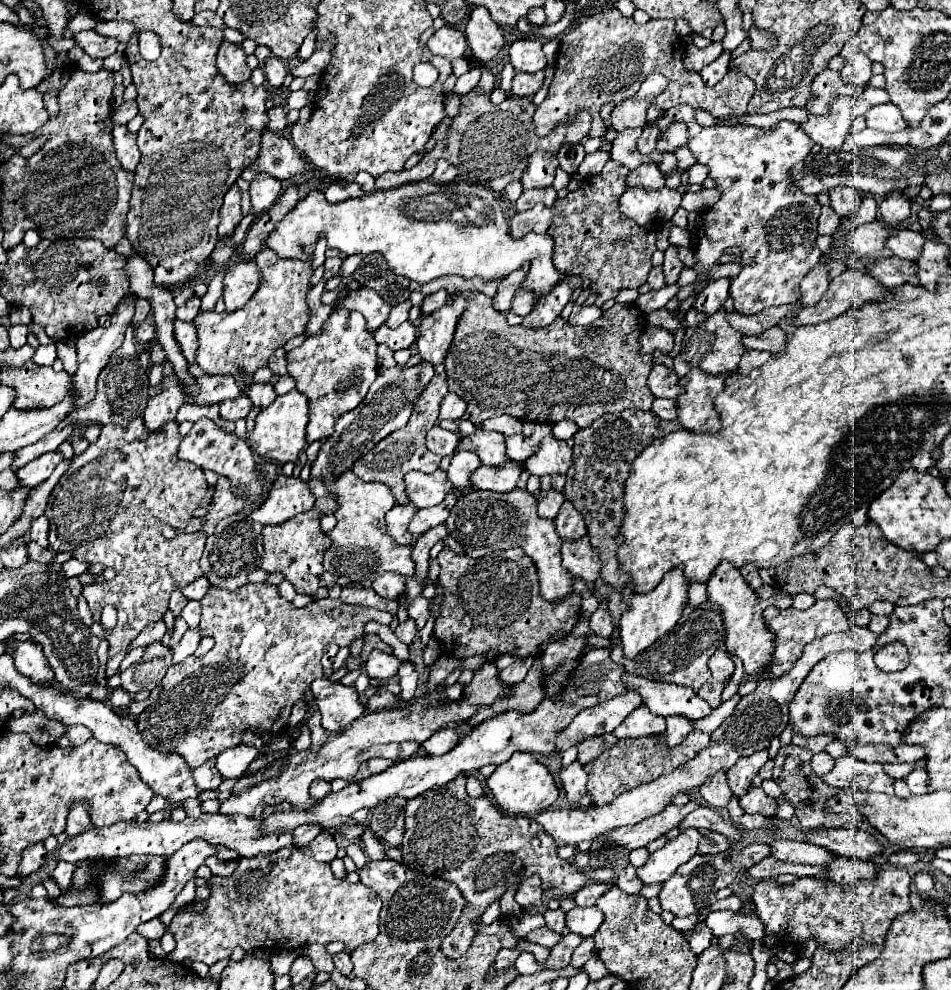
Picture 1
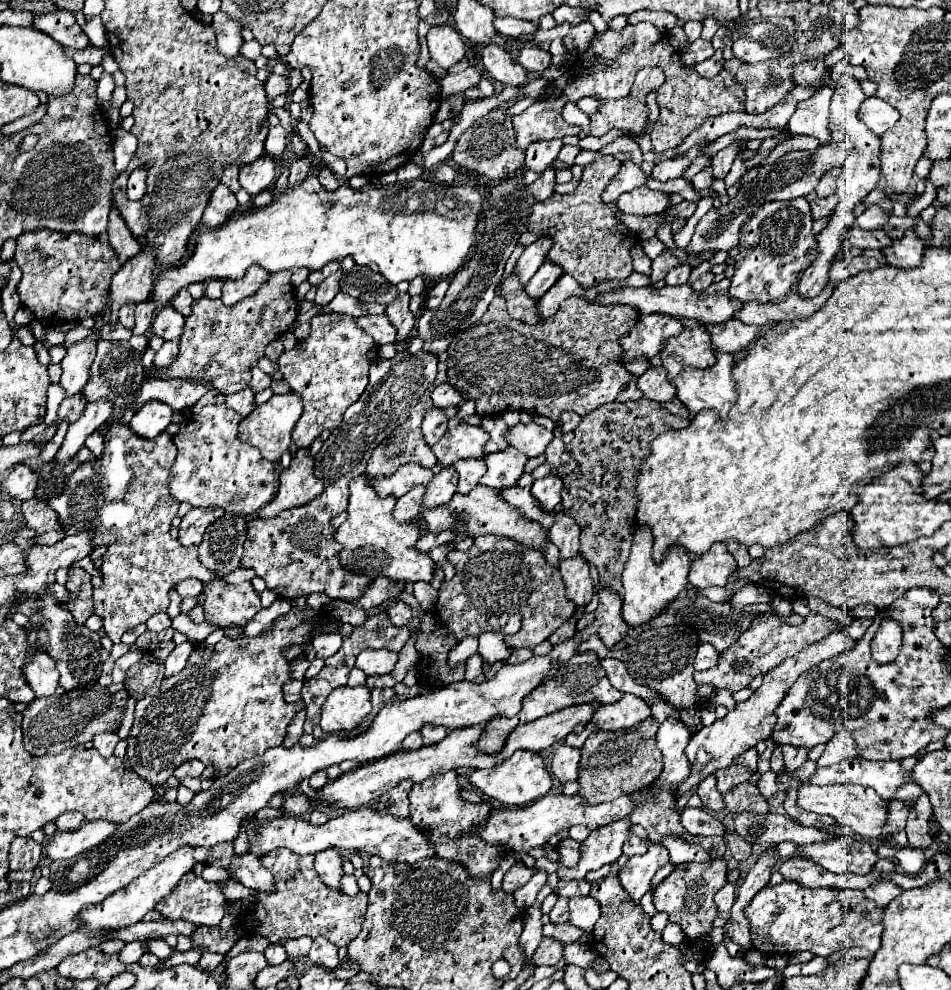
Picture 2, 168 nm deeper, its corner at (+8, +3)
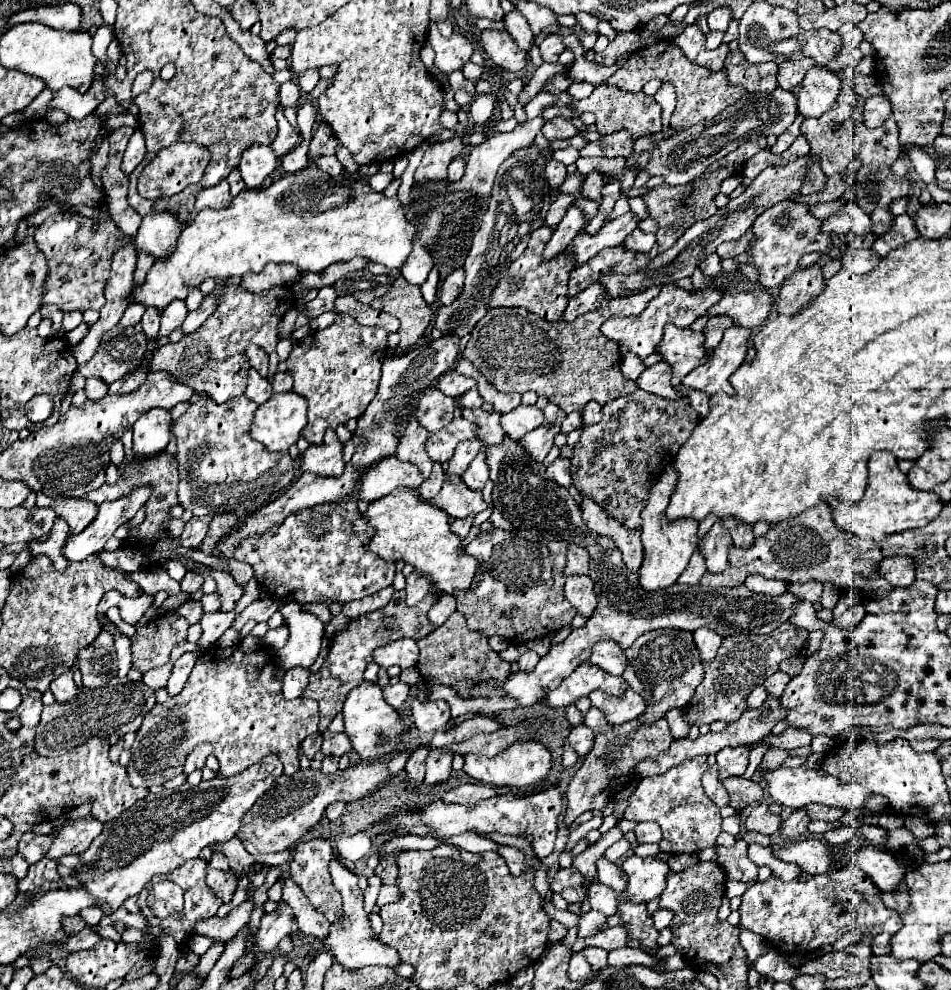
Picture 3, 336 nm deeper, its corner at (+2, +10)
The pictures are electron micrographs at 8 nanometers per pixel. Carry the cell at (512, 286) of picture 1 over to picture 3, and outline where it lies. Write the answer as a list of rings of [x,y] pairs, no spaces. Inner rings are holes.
[[[569,207],[565,217],[559,221],[559,225],[555,227],[551,239],[547,241],[541,257],[545,261],[553,259],[555,255],[559,255],[569,243],[571,239],[583,231],[583,225],[585,225],[585,219],[583,219],[583,211],[579,207]]]

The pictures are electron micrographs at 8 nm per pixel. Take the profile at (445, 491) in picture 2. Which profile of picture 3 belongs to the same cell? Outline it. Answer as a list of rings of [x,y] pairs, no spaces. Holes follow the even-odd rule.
[[[479,439],[457,445],[455,455],[453,455],[453,459],[449,461],[449,467],[447,467],[447,471],[445,471],[445,477],[463,475],[463,471],[469,467],[469,463],[471,463],[473,457],[477,455],[477,451],[485,451],[485,445],[483,445]]]

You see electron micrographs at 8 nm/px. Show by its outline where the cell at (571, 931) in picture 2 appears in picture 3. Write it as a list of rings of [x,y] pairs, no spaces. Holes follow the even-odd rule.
[[[587,911],[583,915],[579,915],[579,923],[577,923],[577,935],[579,937],[589,937],[595,935],[597,931],[603,929],[605,925],[605,915],[601,915],[599,911]]]

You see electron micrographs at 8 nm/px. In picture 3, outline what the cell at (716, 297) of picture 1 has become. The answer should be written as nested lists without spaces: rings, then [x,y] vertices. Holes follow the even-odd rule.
[[[711,253],[711,255],[705,257],[705,261],[699,265],[699,269],[701,269],[707,277],[717,277],[717,275],[723,271],[719,263],[721,263],[719,255],[717,255],[717,253]]]

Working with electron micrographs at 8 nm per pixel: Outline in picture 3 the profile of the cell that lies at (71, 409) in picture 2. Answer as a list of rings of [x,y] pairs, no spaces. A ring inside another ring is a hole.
[[[87,379],[87,383],[85,383],[85,395],[91,401],[99,401],[99,399],[103,399],[107,395],[107,385],[101,383],[99,379]]]

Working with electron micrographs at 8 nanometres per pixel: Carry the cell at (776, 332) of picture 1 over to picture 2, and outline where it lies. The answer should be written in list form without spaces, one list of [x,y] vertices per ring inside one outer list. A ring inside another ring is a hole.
[[[735,318],[731,322],[709,324],[707,330],[711,334],[713,350],[723,350],[729,354],[747,350],[747,346],[751,346],[751,342],[755,342],[757,336],[761,334],[759,326],[749,326]]]

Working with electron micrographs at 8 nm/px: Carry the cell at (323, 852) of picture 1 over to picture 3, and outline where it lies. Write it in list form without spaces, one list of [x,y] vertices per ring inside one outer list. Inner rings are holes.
[[[333,857],[329,861],[329,871],[331,871],[331,879],[333,879],[335,889],[343,897],[343,921],[341,923],[335,923],[331,927],[331,933],[329,933],[327,941],[325,941],[327,951],[331,951],[331,955],[345,969],[351,969],[351,971],[361,969],[361,967],[367,967],[367,965],[387,965],[387,967],[399,965],[401,963],[399,955],[391,947],[385,947],[383,943],[379,943],[377,939],[373,939],[373,931],[371,931],[367,913],[363,909],[363,891],[357,885],[357,875],[351,869],[347,869],[337,857]]]

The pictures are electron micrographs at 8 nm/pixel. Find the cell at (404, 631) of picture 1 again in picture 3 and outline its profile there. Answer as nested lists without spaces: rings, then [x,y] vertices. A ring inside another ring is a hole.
[[[413,571],[413,573],[407,577],[407,587],[405,587],[407,605],[409,605],[409,607],[417,605],[417,603],[429,593],[429,587],[431,587],[431,583],[429,583],[423,575],[419,575],[417,571]]]

